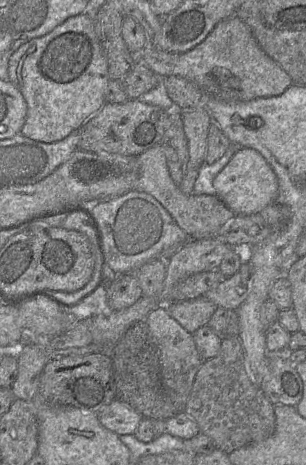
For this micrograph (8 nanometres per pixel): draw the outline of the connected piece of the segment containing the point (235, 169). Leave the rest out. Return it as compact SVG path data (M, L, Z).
M239 148L230 161L216 175L213 186L217 195L235 215L258 214L275 203L278 180L266 159L253 148Z

